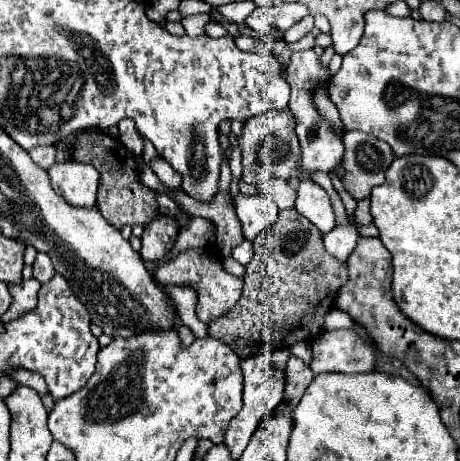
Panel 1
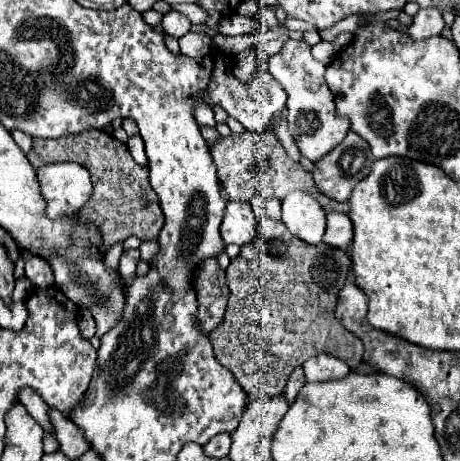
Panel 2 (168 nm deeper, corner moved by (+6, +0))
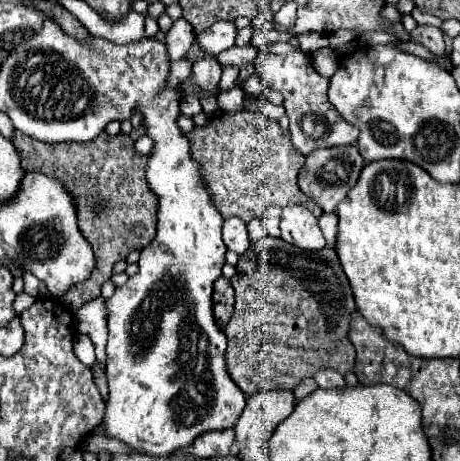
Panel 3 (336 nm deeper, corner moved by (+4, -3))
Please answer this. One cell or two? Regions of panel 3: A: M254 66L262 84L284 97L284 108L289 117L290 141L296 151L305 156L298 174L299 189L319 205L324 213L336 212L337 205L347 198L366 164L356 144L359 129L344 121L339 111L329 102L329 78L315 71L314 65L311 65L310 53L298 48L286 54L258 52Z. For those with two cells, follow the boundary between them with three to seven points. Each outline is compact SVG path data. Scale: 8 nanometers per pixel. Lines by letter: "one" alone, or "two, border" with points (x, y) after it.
A: two, border (355, 144), (321, 147), (309, 152), (305, 156)

